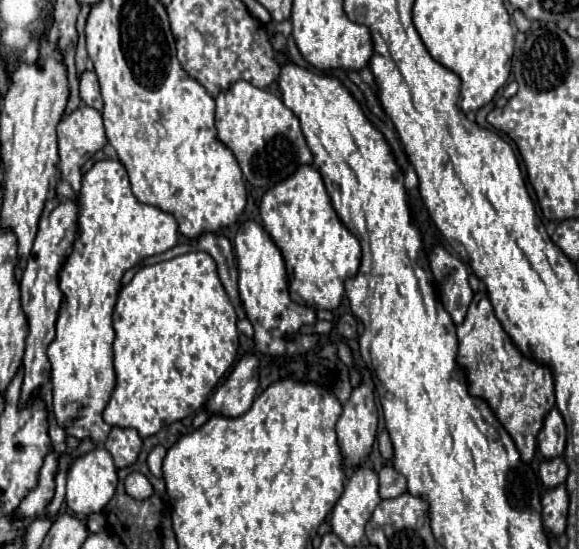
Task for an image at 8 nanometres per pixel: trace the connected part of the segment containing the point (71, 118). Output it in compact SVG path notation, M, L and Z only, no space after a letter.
M80 104L74 112L66 114L60 124L58 124L58 154L60 154L60 174L66 182L72 184L72 188L78 192L80 190L80 168L88 158L92 158L96 152L100 152L106 146L106 134L102 126L102 112L96 108L90 108L86 104Z

